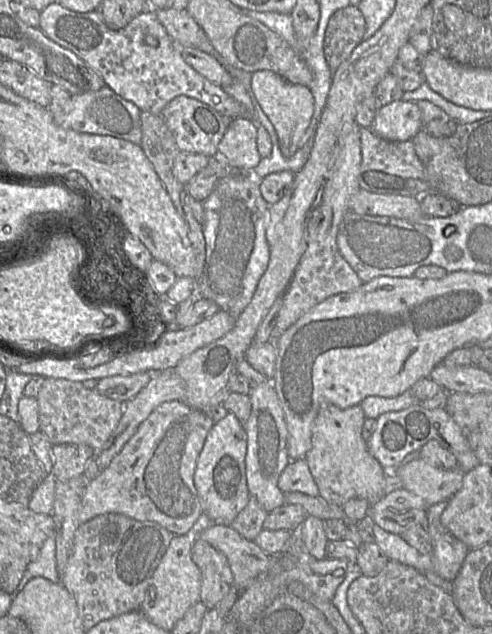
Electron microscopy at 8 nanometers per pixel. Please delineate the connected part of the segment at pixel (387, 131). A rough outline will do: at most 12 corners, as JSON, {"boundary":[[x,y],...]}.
{"boundary":[[402,99],[376,110],[371,127],[393,142],[422,128],[417,103]]}

